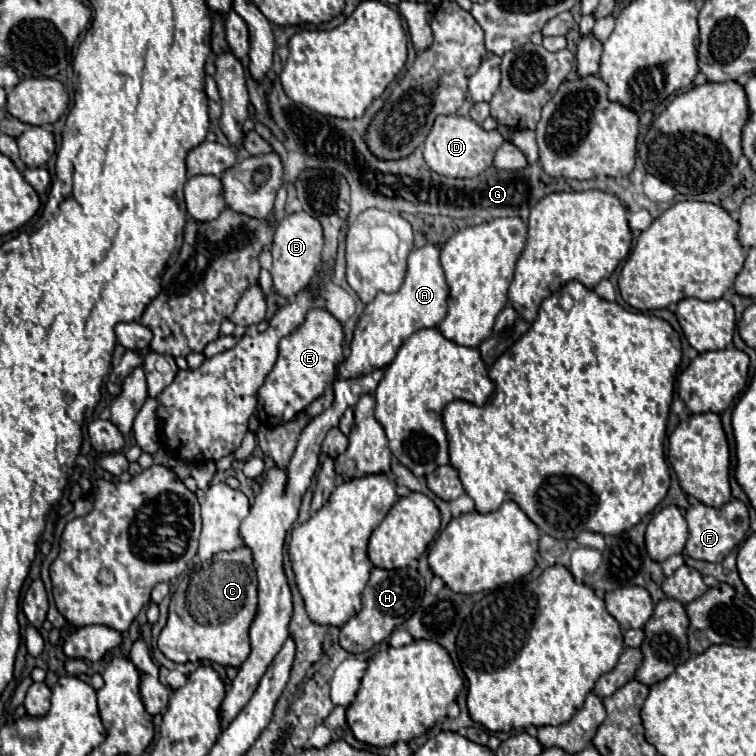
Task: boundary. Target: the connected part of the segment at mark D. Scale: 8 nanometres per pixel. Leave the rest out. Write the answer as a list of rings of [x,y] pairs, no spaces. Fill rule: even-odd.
[[[438,116],[428,138],[424,144],[424,160],[430,170],[438,172],[440,176],[450,178],[474,178],[480,172],[484,172],[488,166],[492,166],[494,154],[498,146],[502,146],[506,140],[498,130],[486,132],[482,130],[474,120],[466,116]]]

